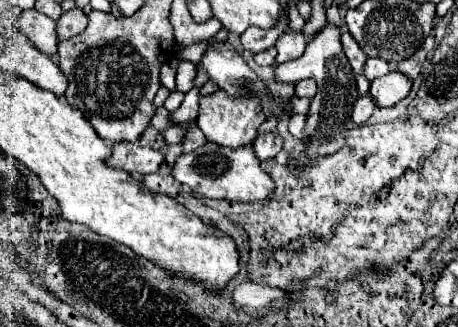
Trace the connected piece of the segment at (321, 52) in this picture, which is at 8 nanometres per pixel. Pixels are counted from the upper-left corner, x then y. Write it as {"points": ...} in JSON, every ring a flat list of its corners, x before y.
{"points":[[328,22,318,34,314,34,310,38,306,52,298,60,276,66,277,82,295,84,307,78,314,78,318,84,318,92,316,92,316,98,312,98,310,112,308,112,306,126,304,126,304,134,308,138,306,158,314,160,316,156,328,156,328,154,344,148,344,144,346,144,344,130,348,128,348,122,350,122,352,104,360,96,358,88,356,88,356,78,354,78,352,66,348,64,348,58,344,56,344,50,340,44,340,26]]}

